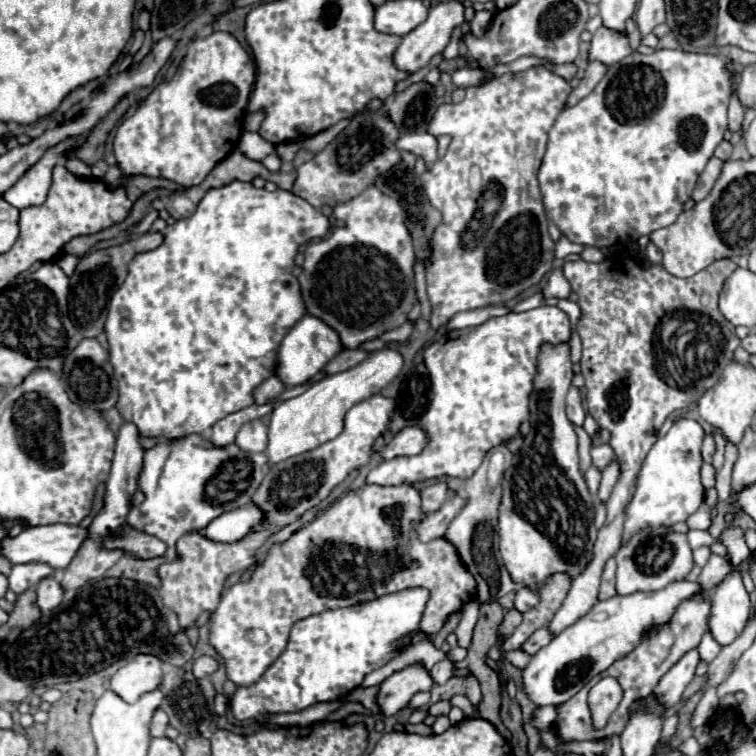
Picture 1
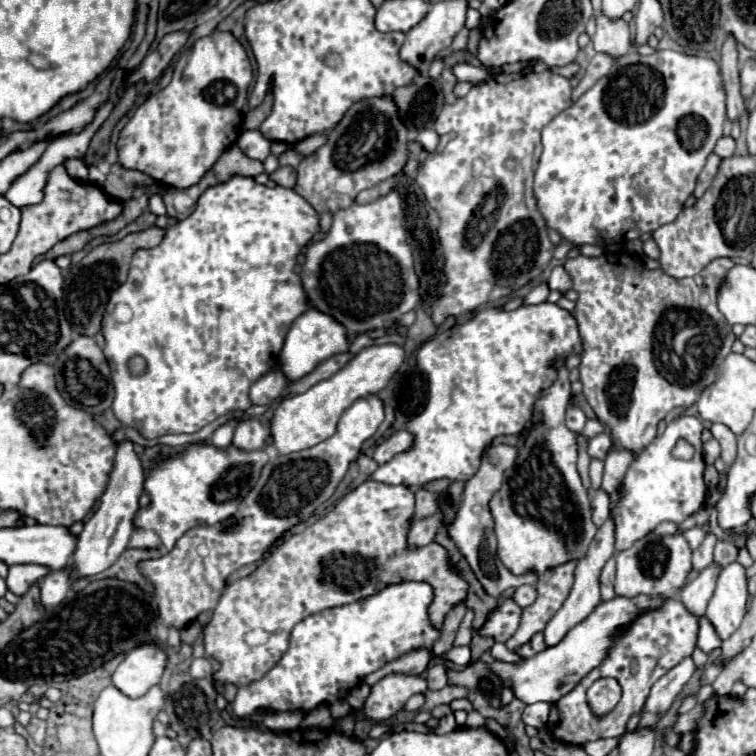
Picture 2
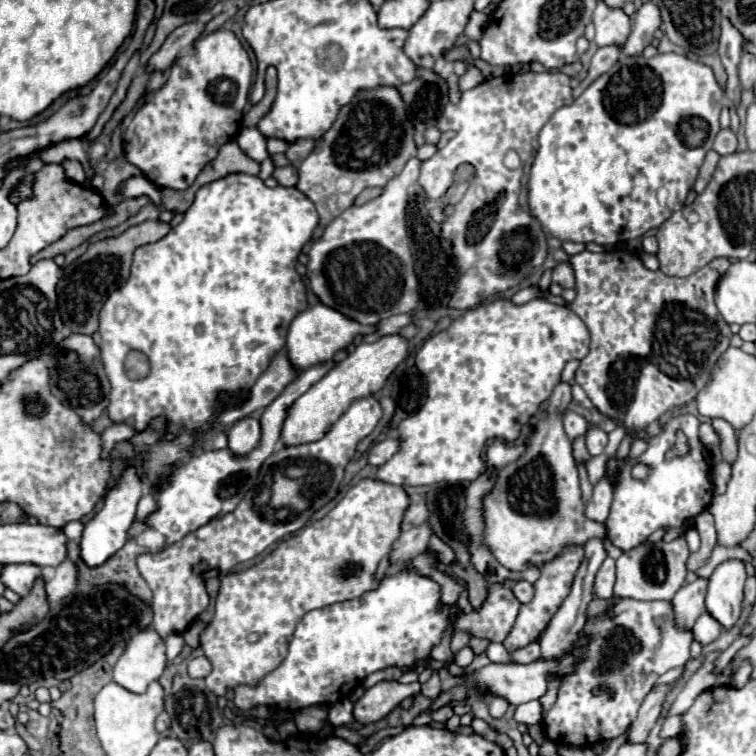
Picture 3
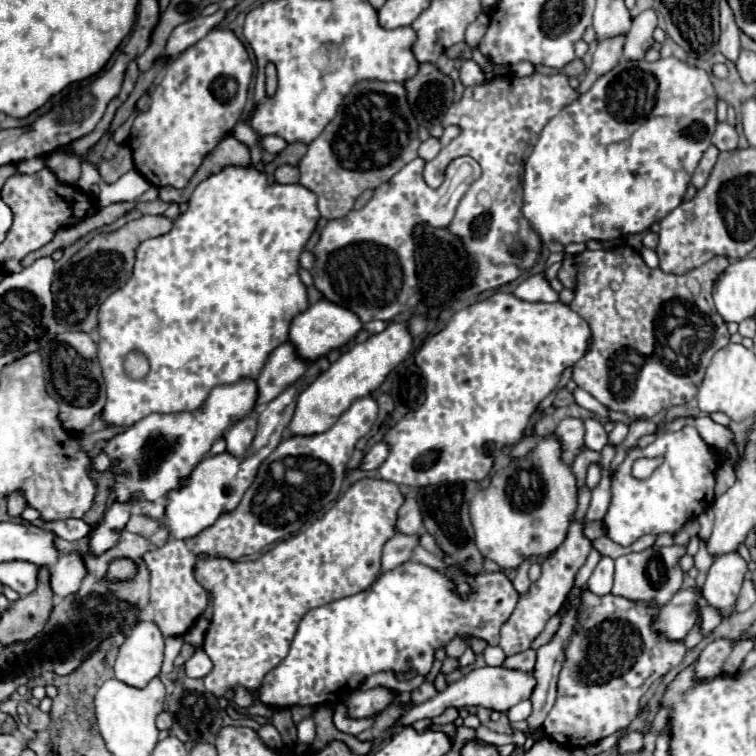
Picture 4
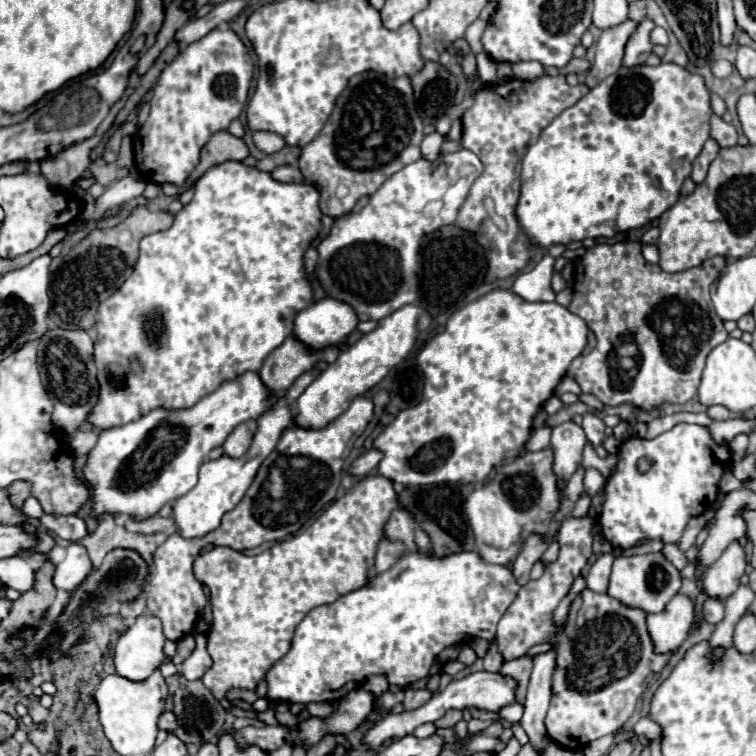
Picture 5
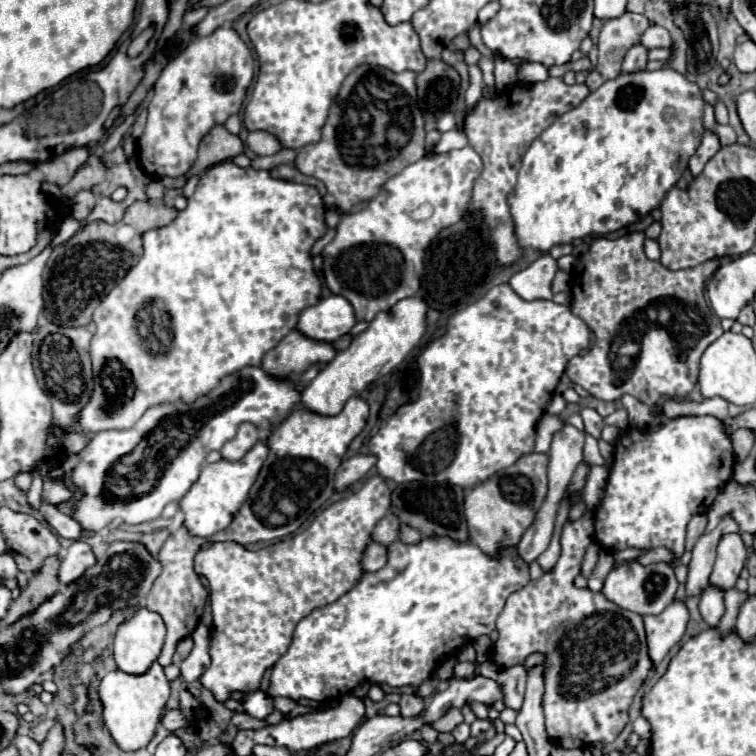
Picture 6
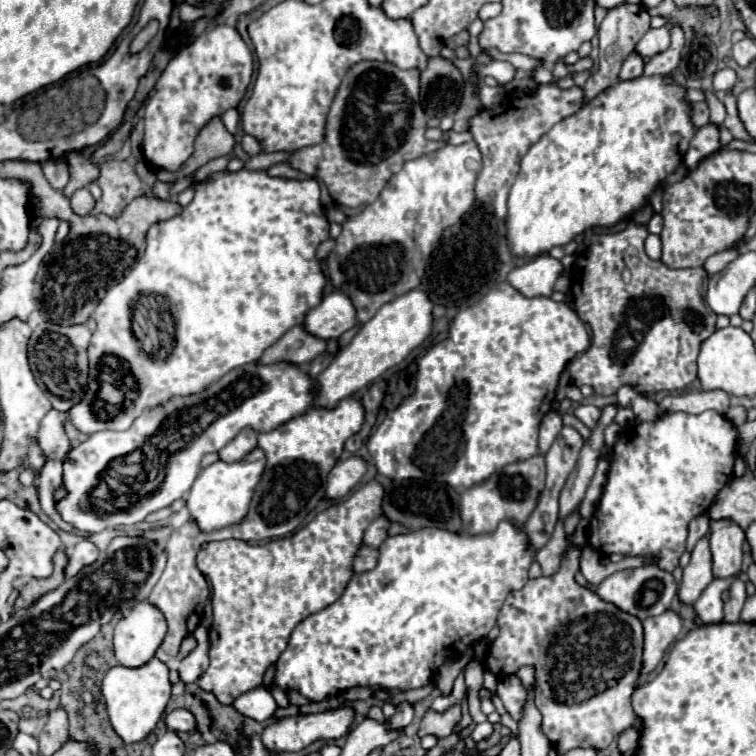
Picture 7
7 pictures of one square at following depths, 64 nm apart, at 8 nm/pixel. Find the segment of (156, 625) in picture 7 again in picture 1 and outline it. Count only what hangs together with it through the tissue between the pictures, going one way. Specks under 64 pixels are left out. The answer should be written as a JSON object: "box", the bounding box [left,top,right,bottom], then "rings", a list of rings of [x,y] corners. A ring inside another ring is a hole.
{"box":[110,654,162,702],"rings":[[[152,654],[134,656],[110,680],[110,688],[126,702],[136,702],[162,680],[162,662]]]}

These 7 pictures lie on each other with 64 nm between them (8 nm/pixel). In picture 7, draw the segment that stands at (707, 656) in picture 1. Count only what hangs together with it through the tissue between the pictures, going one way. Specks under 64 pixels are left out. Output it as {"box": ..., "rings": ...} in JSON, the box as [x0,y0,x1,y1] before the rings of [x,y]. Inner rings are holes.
{"box":[694,576,736,624],"rings":[[[736,576],[714,578],[710,586],[702,592],[698,602],[694,604],[694,610],[704,624],[716,624],[722,620],[722,592],[728,590],[734,580]]]}

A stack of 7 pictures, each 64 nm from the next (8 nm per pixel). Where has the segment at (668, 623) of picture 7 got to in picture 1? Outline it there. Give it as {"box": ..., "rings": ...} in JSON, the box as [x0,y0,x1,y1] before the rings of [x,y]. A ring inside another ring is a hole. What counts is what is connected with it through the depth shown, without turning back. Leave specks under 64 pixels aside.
{"box":[698,556,730,600],"rings":[[[712,556],[710,560],[708,560],[708,564],[702,568],[702,574],[698,576],[698,584],[700,584],[700,588],[702,588],[702,598],[704,600],[708,600],[710,598],[710,594],[708,592],[712,592],[714,590],[714,586],[728,574],[728,570],[730,570],[730,562],[728,560],[724,560],[724,558],[720,558],[720,556]]]}

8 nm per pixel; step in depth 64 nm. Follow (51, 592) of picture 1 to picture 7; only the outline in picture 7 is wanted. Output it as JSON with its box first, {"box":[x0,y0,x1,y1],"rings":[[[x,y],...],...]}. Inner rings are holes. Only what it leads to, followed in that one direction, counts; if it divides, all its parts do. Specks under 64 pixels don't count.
{"box":[66,540,100,578],"rings":[[[82,540],[78,542],[70,552],[68,552],[68,566],[66,566],[66,578],[72,578],[76,576],[86,564],[94,564],[98,560],[98,554],[100,550],[88,542],[88,540]]]}

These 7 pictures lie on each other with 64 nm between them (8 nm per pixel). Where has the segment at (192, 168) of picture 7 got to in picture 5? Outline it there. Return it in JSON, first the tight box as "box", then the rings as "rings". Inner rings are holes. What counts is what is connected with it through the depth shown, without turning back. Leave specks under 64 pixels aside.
{"box":[162,130,248,194],"rings":[[[220,130],[220,132],[212,134],[212,138],[208,140],[208,144],[202,148],[202,152],[200,152],[200,164],[194,168],[194,172],[190,174],[190,178],[186,180],[186,184],[180,190],[174,184],[164,184],[162,190],[164,190],[164,194],[180,194],[190,184],[194,184],[208,168],[212,168],[216,164],[222,164],[226,160],[238,160],[240,162],[246,156],[248,156],[248,146],[244,144],[244,140],[232,136],[228,130]]]}

